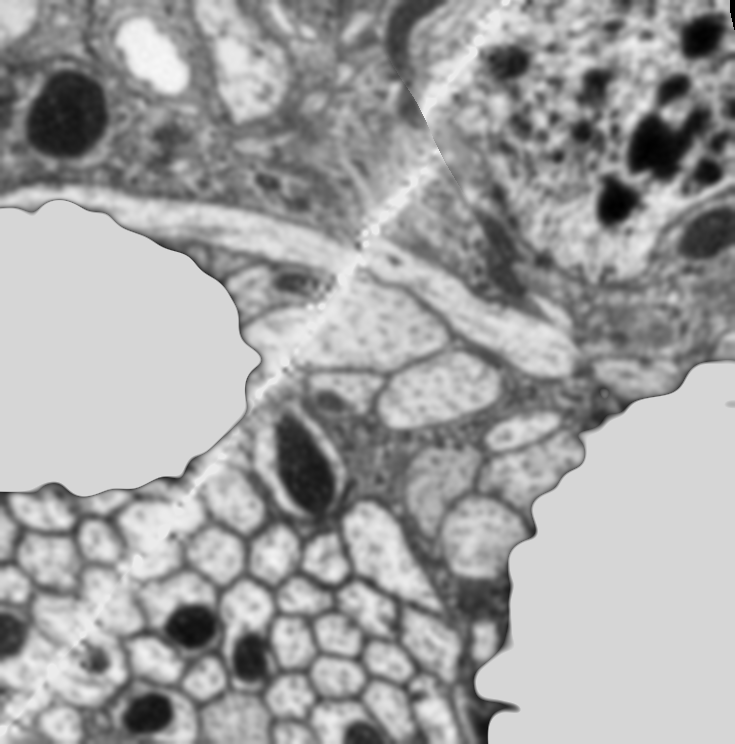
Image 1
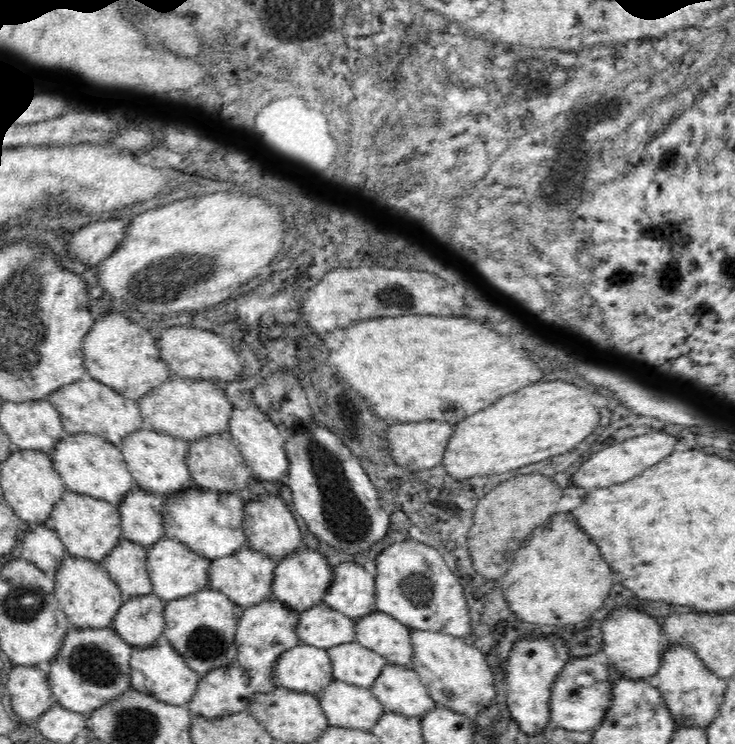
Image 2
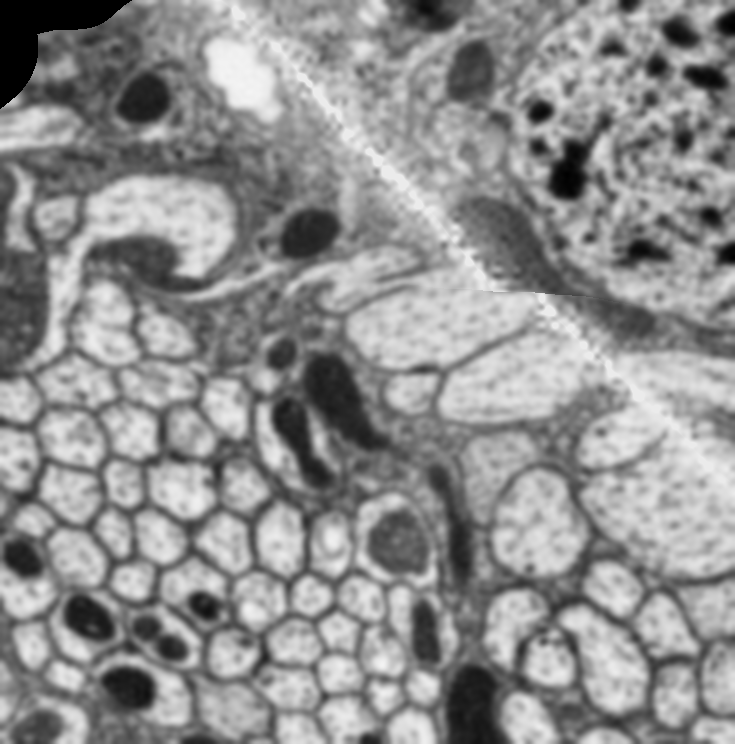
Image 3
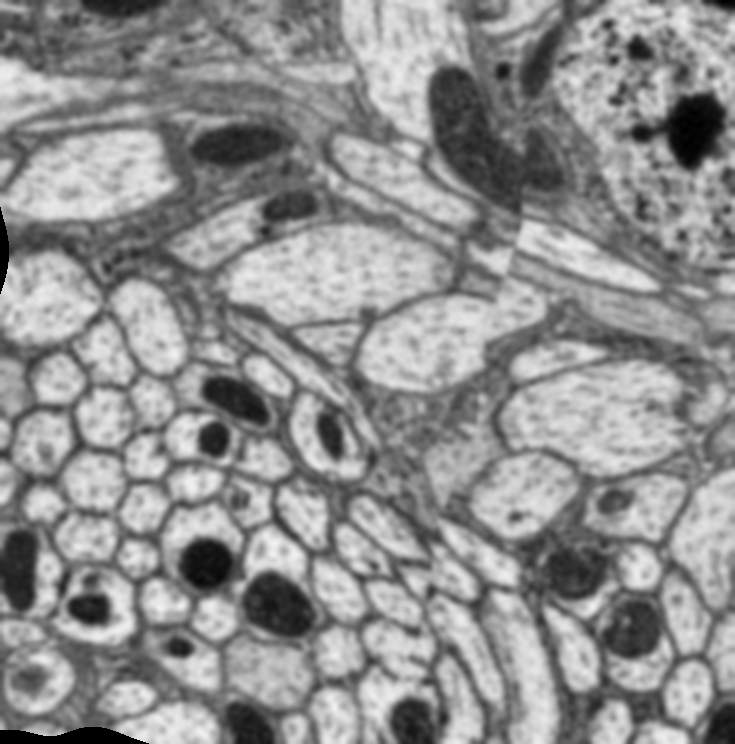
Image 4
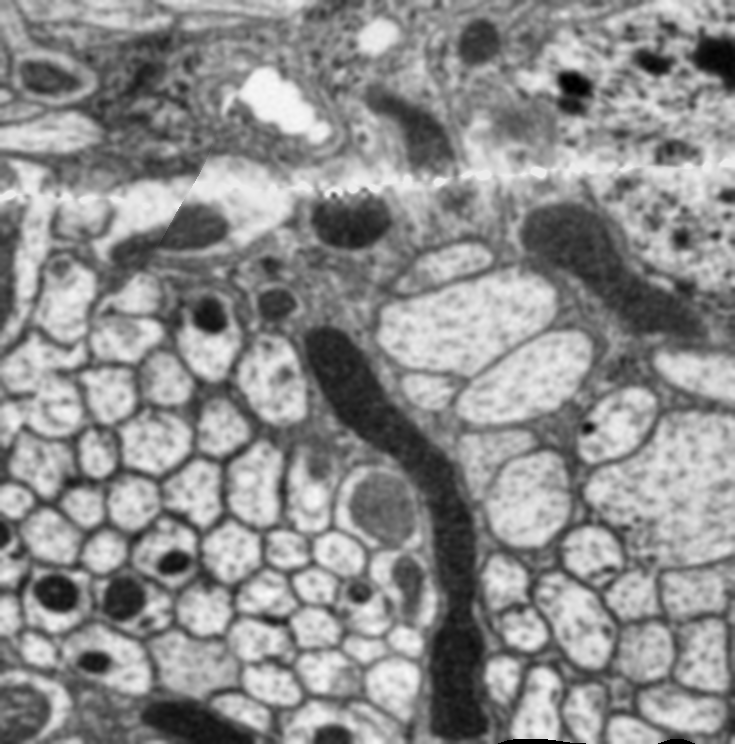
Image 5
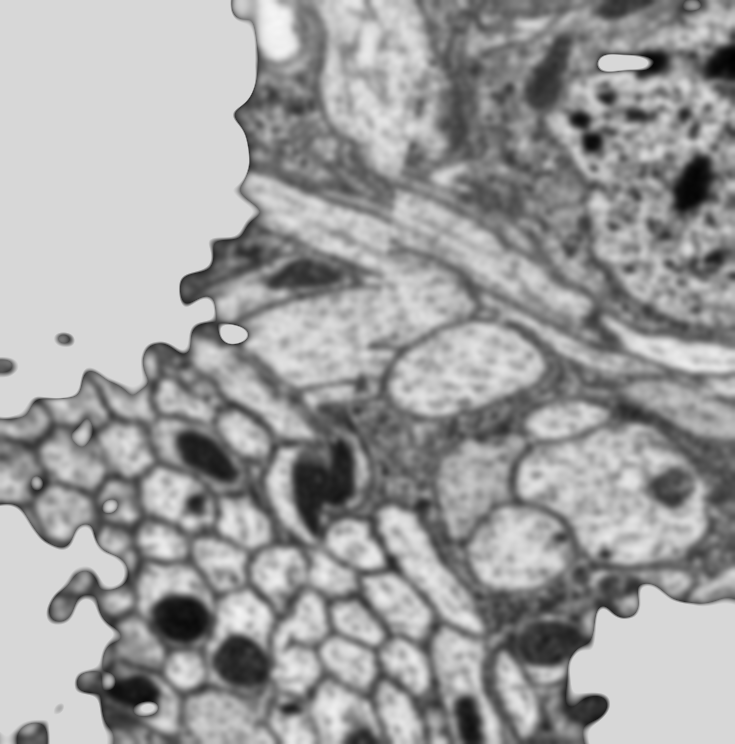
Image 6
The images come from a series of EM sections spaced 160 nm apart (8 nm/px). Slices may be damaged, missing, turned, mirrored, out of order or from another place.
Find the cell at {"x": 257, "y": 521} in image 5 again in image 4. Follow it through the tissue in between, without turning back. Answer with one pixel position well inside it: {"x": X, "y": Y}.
{"x": 303, "y": 508}

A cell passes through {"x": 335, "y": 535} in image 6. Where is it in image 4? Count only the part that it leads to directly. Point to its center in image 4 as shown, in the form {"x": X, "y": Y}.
{"x": 385, "y": 525}

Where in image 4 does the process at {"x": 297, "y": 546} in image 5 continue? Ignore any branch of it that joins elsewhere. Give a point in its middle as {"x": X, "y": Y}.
{"x": 359, "y": 554}

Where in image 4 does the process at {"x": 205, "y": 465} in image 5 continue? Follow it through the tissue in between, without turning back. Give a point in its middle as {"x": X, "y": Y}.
{"x": 252, "y": 504}

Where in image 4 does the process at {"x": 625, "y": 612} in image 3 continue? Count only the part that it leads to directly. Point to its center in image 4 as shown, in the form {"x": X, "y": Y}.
{"x": 640, "y": 567}

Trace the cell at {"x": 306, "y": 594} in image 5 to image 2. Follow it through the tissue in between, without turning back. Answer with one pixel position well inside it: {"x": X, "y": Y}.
{"x": 352, "y": 664}

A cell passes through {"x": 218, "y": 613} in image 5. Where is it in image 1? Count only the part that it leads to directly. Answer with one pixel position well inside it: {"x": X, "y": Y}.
{"x": 207, "y": 678}

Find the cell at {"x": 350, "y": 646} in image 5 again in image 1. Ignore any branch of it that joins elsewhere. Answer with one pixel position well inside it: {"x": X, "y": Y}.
{"x": 391, "y": 704}

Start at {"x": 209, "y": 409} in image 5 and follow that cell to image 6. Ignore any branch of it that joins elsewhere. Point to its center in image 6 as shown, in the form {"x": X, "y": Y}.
{"x": 240, "y": 519}

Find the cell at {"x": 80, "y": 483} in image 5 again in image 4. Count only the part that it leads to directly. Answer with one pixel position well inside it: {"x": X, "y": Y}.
{"x": 144, "y": 510}

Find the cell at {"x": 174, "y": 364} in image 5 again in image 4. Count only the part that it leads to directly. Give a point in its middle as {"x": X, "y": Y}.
{"x": 220, "y": 389}

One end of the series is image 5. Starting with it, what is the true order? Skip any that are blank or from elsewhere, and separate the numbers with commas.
5, 3, 2, 1, 6, 4

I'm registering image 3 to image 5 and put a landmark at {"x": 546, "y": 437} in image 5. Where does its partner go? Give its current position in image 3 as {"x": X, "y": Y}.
{"x": 556, "y": 439}

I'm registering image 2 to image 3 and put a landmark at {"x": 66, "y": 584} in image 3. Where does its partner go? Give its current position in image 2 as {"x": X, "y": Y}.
{"x": 68, "y": 613}

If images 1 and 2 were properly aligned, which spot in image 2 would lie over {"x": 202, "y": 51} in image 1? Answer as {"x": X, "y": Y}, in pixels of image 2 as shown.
{"x": 344, "y": 112}

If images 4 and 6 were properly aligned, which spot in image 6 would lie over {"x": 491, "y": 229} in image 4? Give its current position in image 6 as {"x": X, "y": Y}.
{"x": 487, "y": 254}

